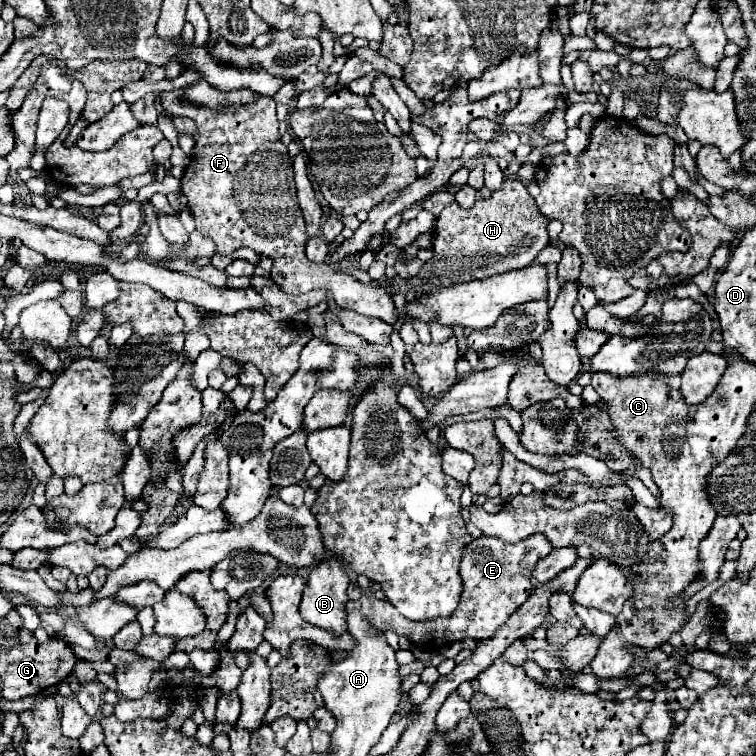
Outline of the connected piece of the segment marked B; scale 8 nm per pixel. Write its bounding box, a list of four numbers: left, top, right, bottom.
[299,557,349,635]

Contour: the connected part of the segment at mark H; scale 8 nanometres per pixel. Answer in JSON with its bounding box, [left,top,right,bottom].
[383,177,549,291]

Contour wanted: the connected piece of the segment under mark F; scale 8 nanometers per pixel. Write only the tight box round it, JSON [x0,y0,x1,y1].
[161,91,397,325]

